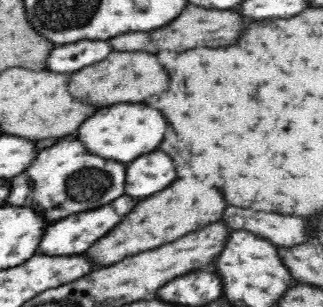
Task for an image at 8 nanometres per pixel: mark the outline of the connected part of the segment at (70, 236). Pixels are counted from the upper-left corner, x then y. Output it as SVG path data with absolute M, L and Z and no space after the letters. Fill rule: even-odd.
M121 195L119 199L107 203L107 207L99 207L95 211L81 211L79 215L69 215L47 229L47 233L39 245L39 251L45 255L79 255L79 253L87 251L97 239L101 239L111 229L115 229L123 221L123 217L133 211L135 205L137 205L135 199Z

